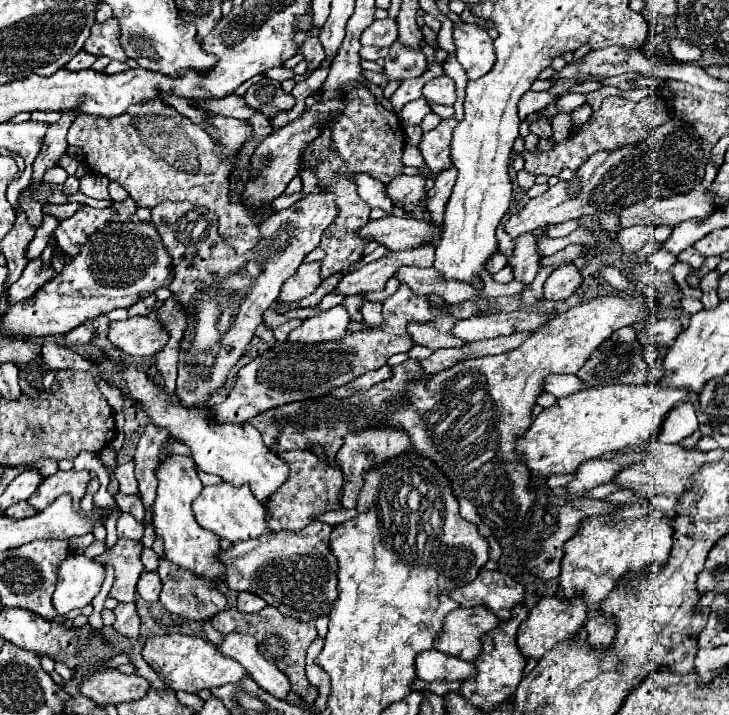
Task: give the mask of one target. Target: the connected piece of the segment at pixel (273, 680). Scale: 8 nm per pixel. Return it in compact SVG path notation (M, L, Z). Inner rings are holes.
M232 631L224 635L218 649L224 657L238 661L248 671L248 675L254 677L254 681L270 695L284 699L290 693L288 677L258 653L258 645L254 637Z

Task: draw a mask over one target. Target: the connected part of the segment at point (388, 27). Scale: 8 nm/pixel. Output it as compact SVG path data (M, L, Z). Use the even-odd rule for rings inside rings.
M382 19L382 21L374 21L362 33L360 43L362 45L370 45L370 47L392 47L396 37L398 37L396 21L394 19Z

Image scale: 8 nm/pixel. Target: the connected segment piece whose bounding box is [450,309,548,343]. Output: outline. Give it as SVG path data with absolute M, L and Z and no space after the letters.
M512 311L512 313L490 313L490 315L474 315L470 319L458 319L452 327L452 335L468 341L482 341L494 339L500 335L510 335L516 331L536 329L548 321L546 313L536 311Z

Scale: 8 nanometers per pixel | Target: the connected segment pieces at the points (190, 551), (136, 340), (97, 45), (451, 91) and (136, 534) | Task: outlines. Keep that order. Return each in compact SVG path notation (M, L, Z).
M170 455L160 465L156 475L158 475L158 495L154 501L154 529L164 543L166 559L178 567L192 571L196 577L206 577L214 585L224 585L226 565L218 559L220 537L210 531L204 531L194 519L192 503L200 495L204 485L196 473L196 465L192 463L192 457Z
M128 317L126 321L110 323L108 339L128 355L152 357L166 345L168 333L152 317Z
M116 17L106 19L104 23L94 23L90 29L90 37L86 39L84 51L100 57L106 55L116 61L128 61L122 45L120 45L120 23Z
M442 75L442 77L428 81L424 85L422 93L428 101L434 101L434 103L440 103L440 105L454 105L454 101L456 101L454 81L448 75Z
M130 513L120 515L116 527L118 527L118 539L134 539L134 541L138 541L142 537L142 533L144 533L144 525L138 523Z

